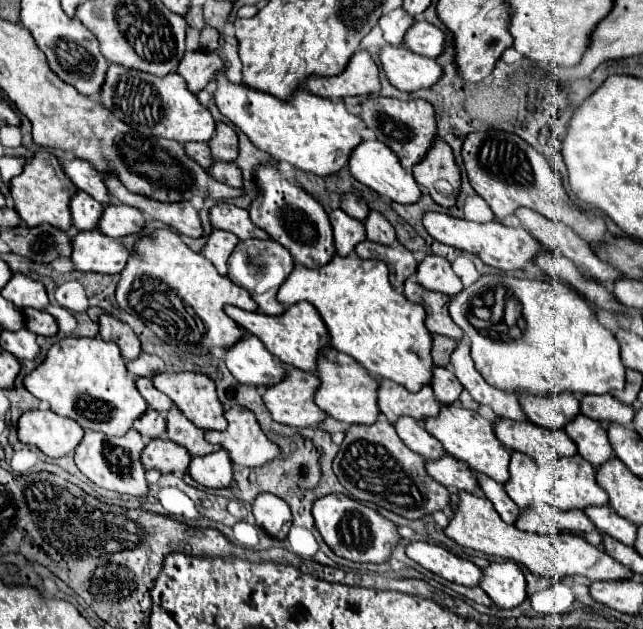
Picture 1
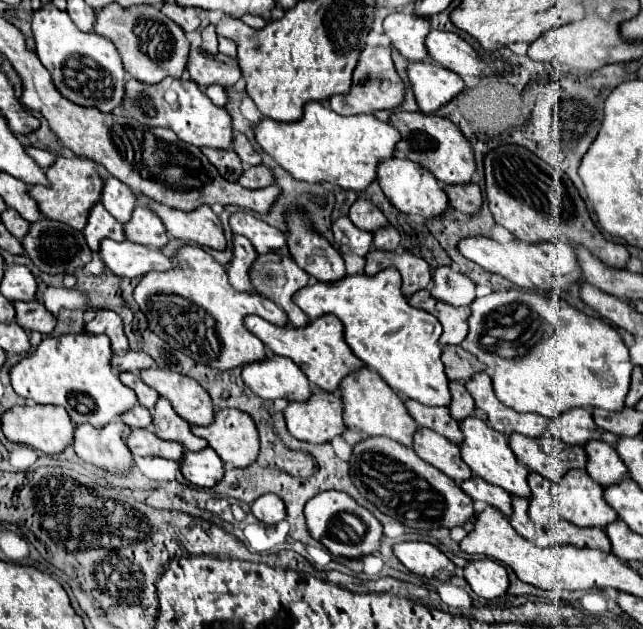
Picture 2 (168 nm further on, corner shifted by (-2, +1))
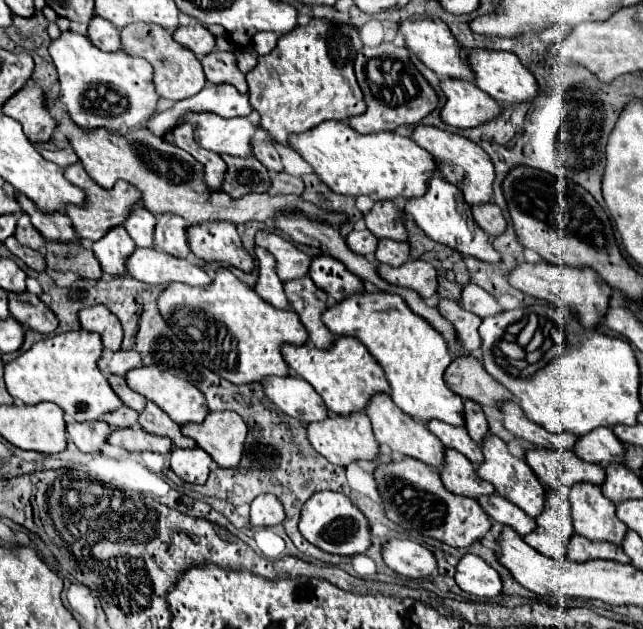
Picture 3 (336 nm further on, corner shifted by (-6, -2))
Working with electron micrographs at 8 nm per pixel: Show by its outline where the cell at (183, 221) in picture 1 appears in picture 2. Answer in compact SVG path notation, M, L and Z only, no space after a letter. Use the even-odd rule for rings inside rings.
M149 201L149 207L159 213L163 219L163 225L167 231L183 241L189 241L199 247L211 247L225 251L227 241L223 235L223 227L219 217L211 211L209 205L201 205L199 209L191 213L183 213L179 209L171 209L165 205L159 205L155 201Z

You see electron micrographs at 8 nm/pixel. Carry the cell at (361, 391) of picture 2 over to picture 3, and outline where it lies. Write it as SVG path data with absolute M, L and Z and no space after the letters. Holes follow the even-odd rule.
M385 392L373 394L369 398L367 406L365 406L365 414L369 416L369 420L373 424L373 434L375 434L375 440L379 444L387 444L393 452L399 452L399 454L417 458L417 460L433 466L433 468L439 468L441 466L443 450L445 450L445 446L441 444L441 440L437 436L433 436L423 422L411 418L409 414L403 414L403 410L399 410L399 406L395 406L391 402L391 396L389 394L385 394Z

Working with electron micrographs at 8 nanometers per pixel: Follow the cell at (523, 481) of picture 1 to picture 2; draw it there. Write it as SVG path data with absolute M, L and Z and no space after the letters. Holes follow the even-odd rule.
M531 473L529 475L529 487L533 491L533 497L529 501L531 521L539 527L549 527L551 523L557 523L561 515L555 513L553 495L551 495L553 483L547 477L541 477L539 473Z

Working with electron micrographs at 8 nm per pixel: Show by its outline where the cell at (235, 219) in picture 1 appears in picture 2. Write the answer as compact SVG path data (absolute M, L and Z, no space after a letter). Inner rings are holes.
M235 213L235 215L231 215L229 223L231 223L233 233L247 237L259 253L271 253L271 251L283 251L285 249L285 255L289 257L287 237L279 229L253 217L251 213Z

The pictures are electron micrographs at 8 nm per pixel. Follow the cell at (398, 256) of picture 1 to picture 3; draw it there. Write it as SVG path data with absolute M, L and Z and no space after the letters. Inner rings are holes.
M409 260L399 268L379 264L377 274L391 286L403 286L415 290L421 298L429 298L437 292L435 268L423 260Z

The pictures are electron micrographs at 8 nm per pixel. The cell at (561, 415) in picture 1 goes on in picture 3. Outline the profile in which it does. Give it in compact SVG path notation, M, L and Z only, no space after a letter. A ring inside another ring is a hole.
M603 426L599 430L591 430L591 434L577 438L573 452L587 462L603 466L607 462L623 462L623 444L619 442L619 438L615 438L611 428Z

